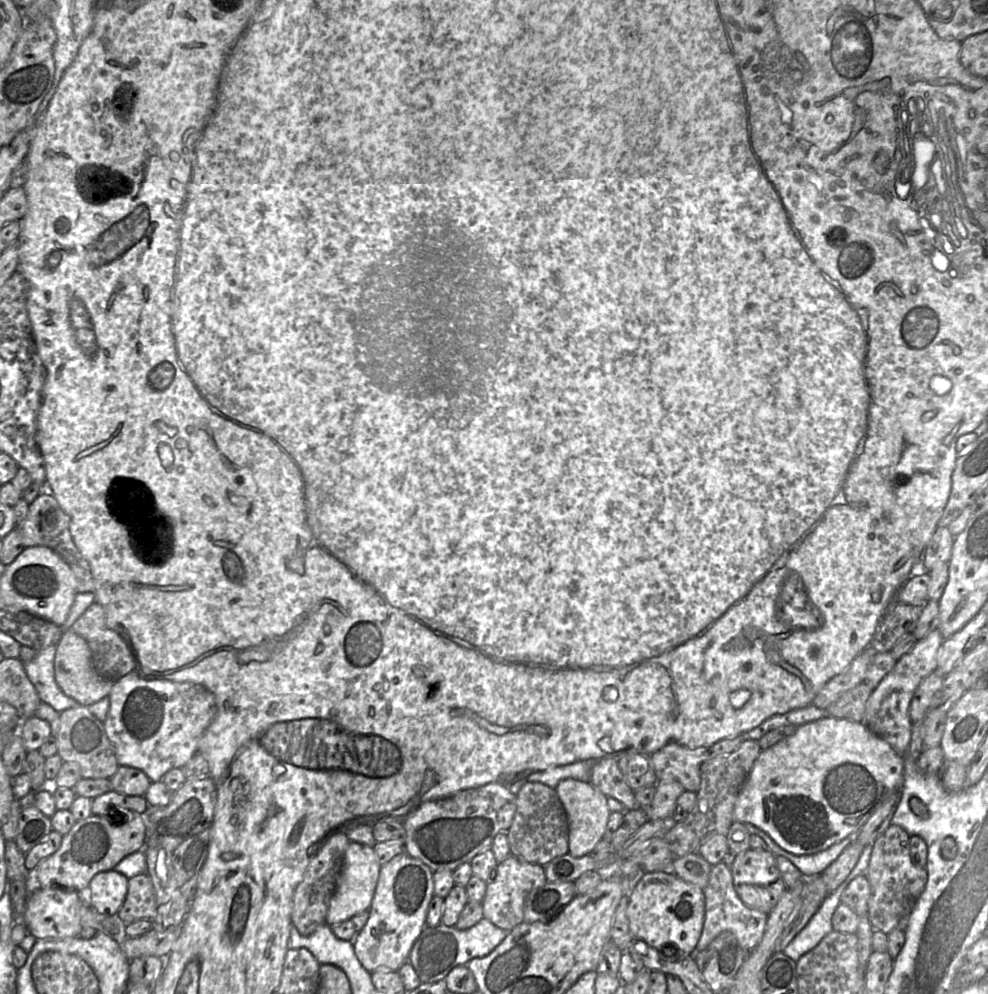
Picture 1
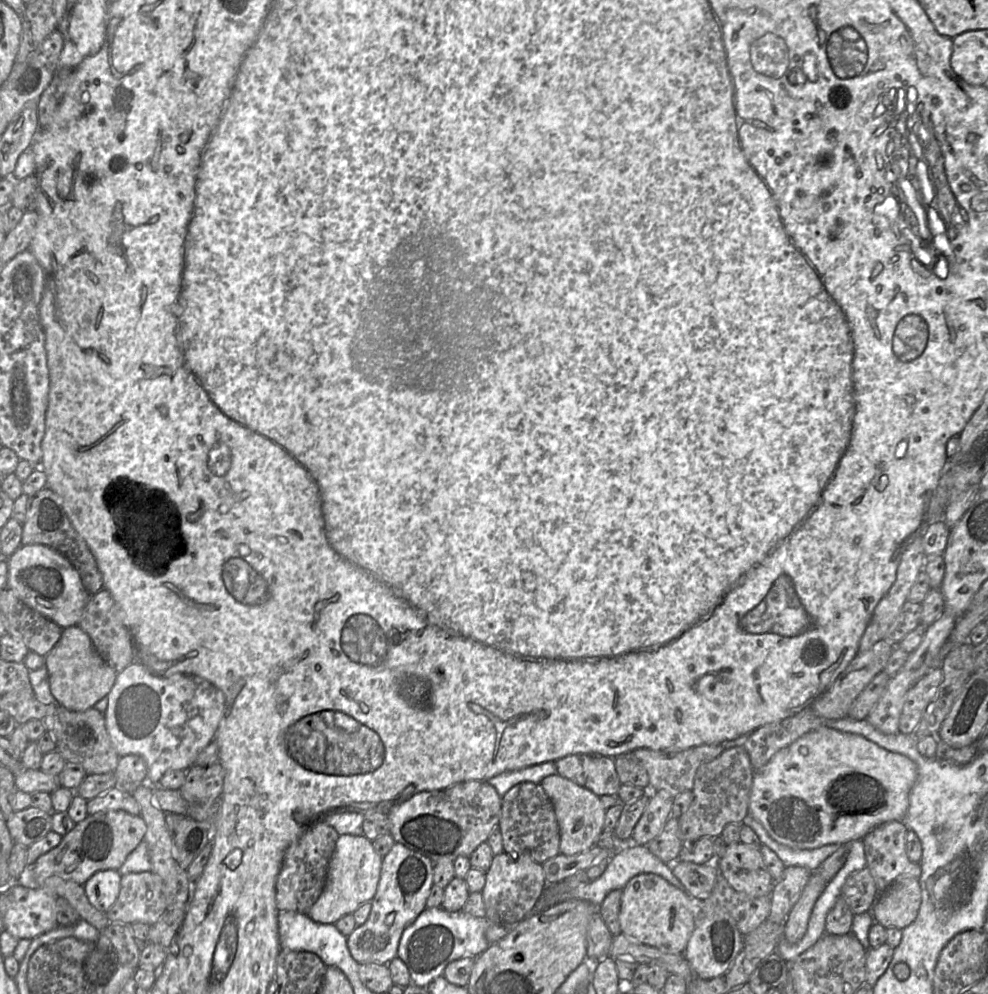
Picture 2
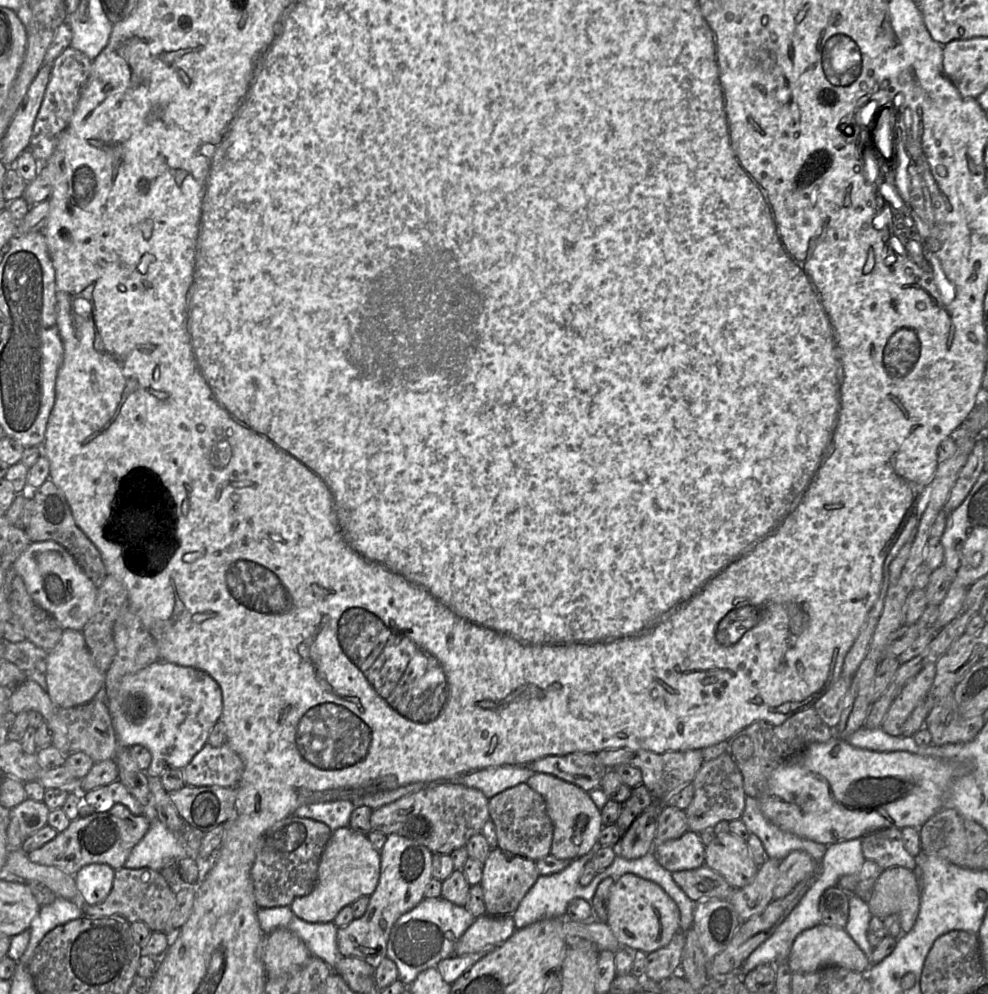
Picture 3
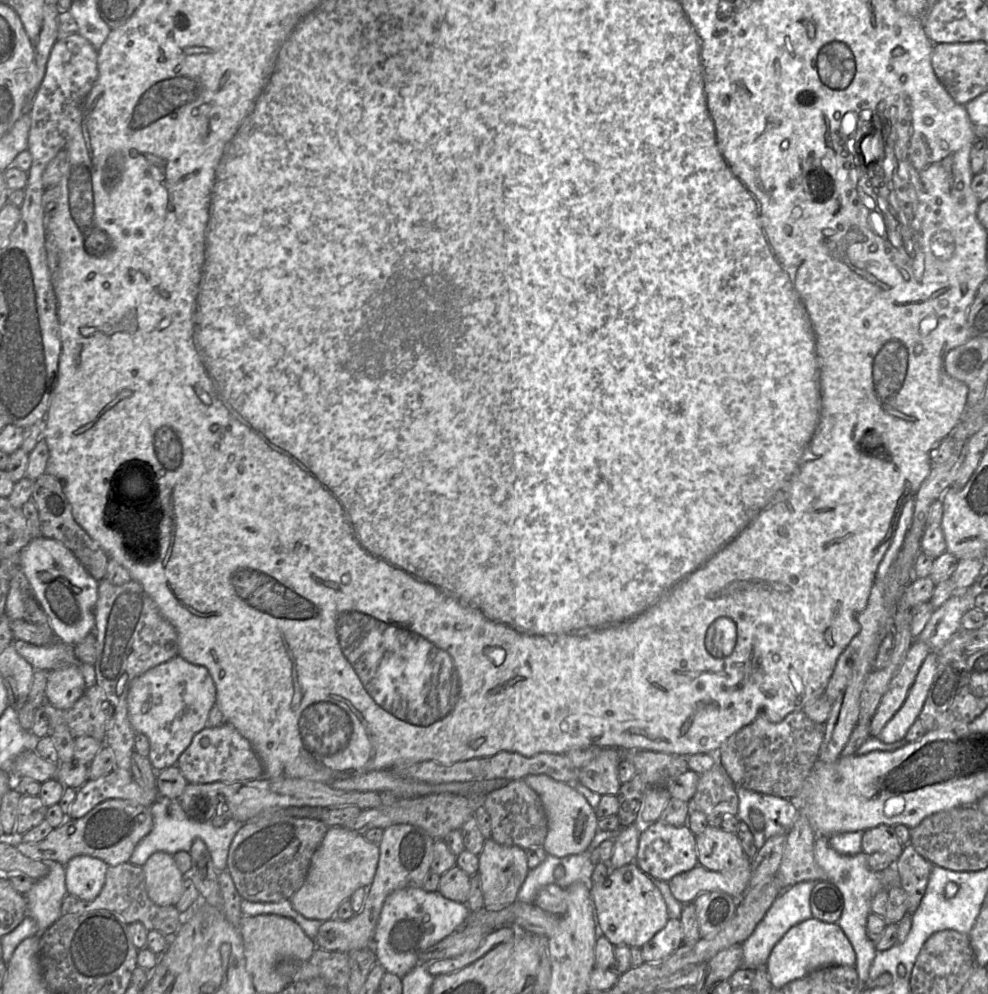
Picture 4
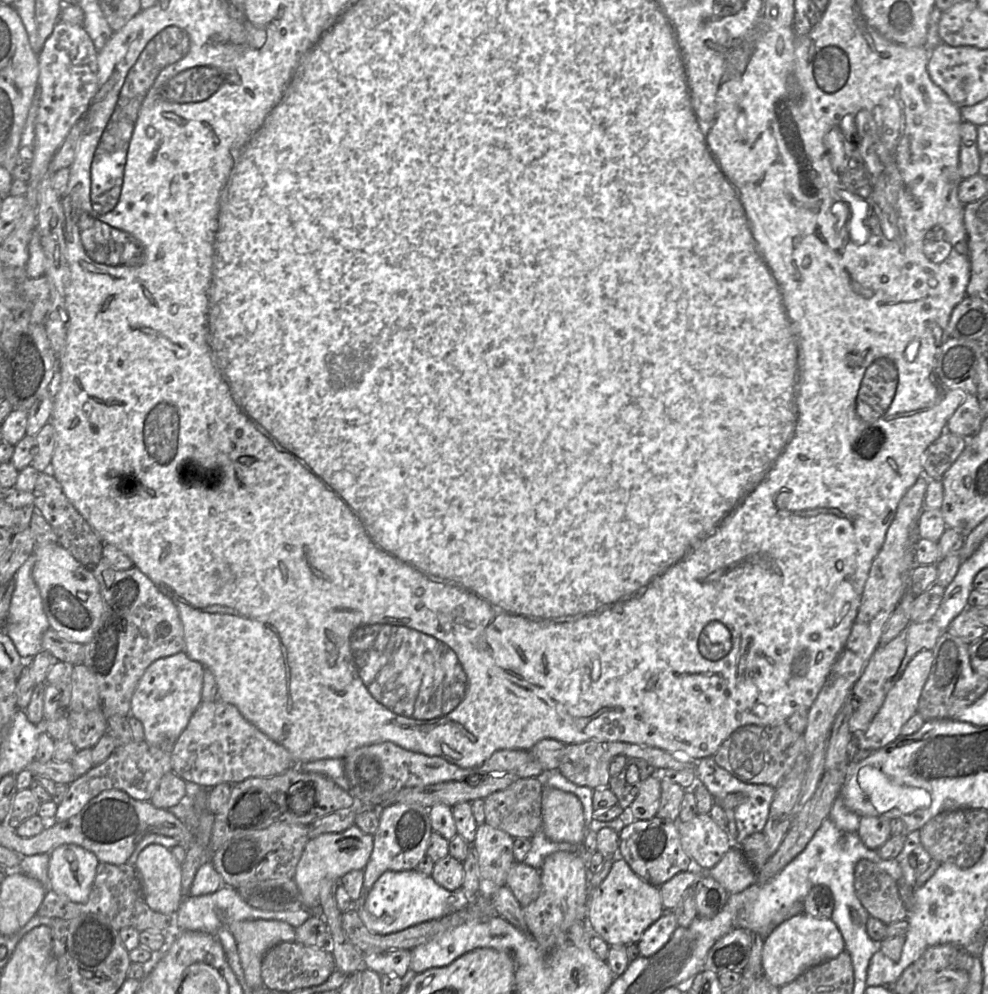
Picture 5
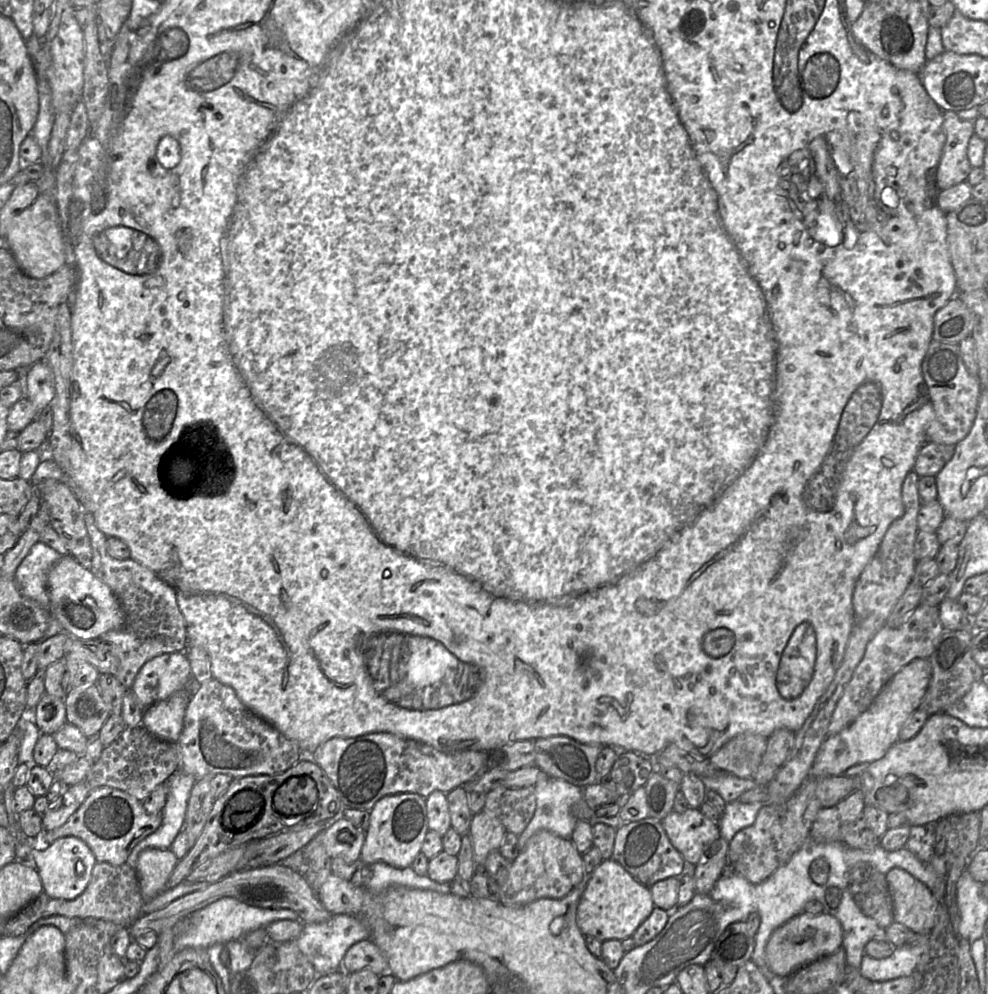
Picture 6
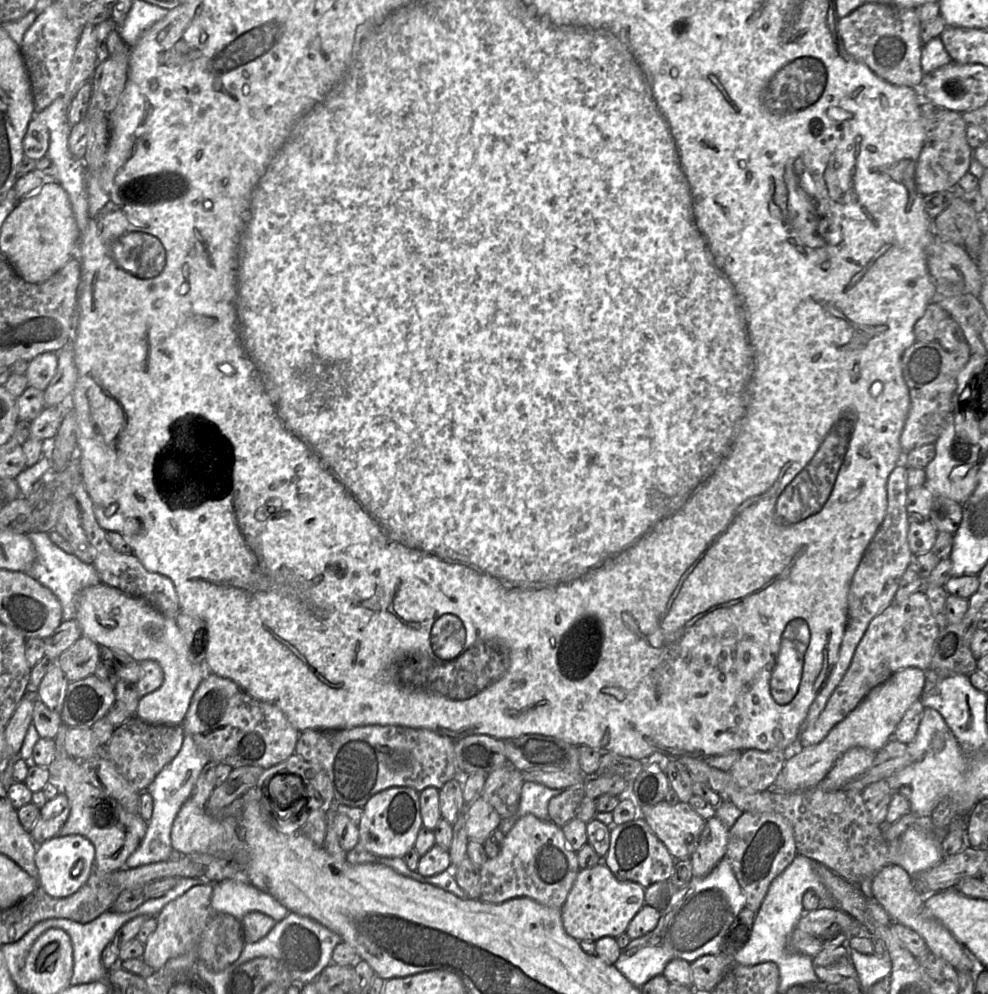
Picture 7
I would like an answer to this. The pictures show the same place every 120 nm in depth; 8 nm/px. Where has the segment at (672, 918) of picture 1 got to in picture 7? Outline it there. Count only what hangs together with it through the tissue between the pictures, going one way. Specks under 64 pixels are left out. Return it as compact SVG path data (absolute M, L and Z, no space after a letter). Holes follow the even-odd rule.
M601 861L578 872L573 886L561 907L565 932L578 941L597 941L625 933L630 921L645 905L645 888L635 882L618 880Z

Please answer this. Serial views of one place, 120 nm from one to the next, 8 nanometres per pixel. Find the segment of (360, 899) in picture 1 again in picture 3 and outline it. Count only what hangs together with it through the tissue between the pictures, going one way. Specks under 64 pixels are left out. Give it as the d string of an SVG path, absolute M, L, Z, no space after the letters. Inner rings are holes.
M348 826L338 828L332 832L322 853L314 889L308 895L294 899L289 907L297 917L304 921L310 923L334 922L343 907L352 905L362 896L371 896L375 891L380 877L380 864L380 851L372 846L367 836L353 831Z

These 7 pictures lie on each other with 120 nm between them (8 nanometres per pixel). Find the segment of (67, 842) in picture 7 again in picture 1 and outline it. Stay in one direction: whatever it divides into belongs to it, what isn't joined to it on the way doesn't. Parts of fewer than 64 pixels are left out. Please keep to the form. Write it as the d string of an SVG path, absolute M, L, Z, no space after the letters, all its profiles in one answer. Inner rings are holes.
M114 869L97 873L87 891L90 906L103 915L117 915L127 895L128 880Z

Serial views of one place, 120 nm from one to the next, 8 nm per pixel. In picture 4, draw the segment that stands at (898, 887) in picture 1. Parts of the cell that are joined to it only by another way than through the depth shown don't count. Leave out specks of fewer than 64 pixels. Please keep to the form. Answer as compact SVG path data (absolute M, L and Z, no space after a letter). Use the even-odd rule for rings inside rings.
M881 824L863 832L861 848L867 855L880 852L889 855L896 862L903 847L893 826Z

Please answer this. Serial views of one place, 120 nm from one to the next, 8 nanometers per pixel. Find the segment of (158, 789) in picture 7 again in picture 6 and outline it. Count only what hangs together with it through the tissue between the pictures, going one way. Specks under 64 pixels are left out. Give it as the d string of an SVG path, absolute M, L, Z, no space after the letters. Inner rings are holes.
M178 771L166 783L168 786L167 800L161 811L161 826L152 834L141 840L130 852L126 864L136 869L139 855L146 849L168 849L178 833L184 827L188 800L196 779Z

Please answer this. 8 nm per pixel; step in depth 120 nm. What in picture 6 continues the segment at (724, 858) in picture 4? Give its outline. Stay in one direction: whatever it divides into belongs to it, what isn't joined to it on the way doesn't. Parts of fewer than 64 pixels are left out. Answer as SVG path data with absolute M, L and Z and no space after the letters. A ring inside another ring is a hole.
M696 808L683 813L673 810L661 822L671 844L684 861L695 866L706 858L711 846L720 838L718 824Z

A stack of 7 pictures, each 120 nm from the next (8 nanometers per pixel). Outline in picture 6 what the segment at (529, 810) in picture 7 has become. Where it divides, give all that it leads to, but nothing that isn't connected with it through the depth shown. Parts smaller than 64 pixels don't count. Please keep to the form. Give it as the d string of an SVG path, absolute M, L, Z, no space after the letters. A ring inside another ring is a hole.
M549 776L544 781L538 781L534 787L536 809L530 823L518 836L521 850L539 830L570 839L578 821L571 813L571 806L584 797L583 788Z

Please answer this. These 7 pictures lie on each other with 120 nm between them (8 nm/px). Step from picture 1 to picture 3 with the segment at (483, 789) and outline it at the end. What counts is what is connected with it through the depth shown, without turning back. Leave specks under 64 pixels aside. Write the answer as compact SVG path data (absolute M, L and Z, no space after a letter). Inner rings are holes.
M450 781L428 783L415 793L372 809L370 823L372 830L386 836L398 834L427 847L433 854L449 855L465 847L472 836L481 833L490 819L488 804L489 799L477 789Z

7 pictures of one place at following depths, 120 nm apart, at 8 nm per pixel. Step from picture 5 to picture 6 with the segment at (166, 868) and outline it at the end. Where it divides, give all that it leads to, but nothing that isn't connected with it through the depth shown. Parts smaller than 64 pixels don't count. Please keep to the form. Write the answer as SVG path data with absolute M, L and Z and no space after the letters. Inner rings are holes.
M149 848L139 855L135 870L145 901L152 900L166 890L178 861L170 848Z

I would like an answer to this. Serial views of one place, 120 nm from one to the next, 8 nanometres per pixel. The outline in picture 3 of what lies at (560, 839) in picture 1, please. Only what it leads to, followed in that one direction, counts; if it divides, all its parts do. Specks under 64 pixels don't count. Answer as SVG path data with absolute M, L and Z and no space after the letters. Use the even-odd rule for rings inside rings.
M526 783L506 789L489 799L489 815L494 822L497 847L506 853L537 861L550 854L553 823L545 799Z

